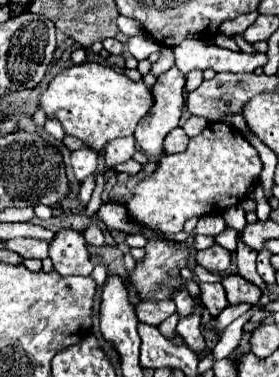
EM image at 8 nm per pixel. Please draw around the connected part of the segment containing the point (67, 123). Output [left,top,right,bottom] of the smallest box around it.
[36,62,152,152]

